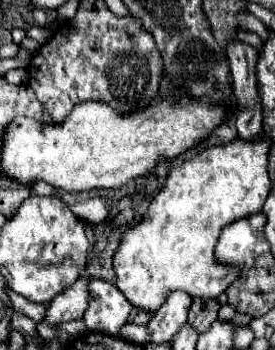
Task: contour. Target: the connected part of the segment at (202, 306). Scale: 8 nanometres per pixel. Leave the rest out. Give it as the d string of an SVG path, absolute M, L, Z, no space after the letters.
M194 299L188 313L188 323L194 323L194 327L198 327L198 333L208 331L216 321L218 309L220 305L216 303L216 299Z

